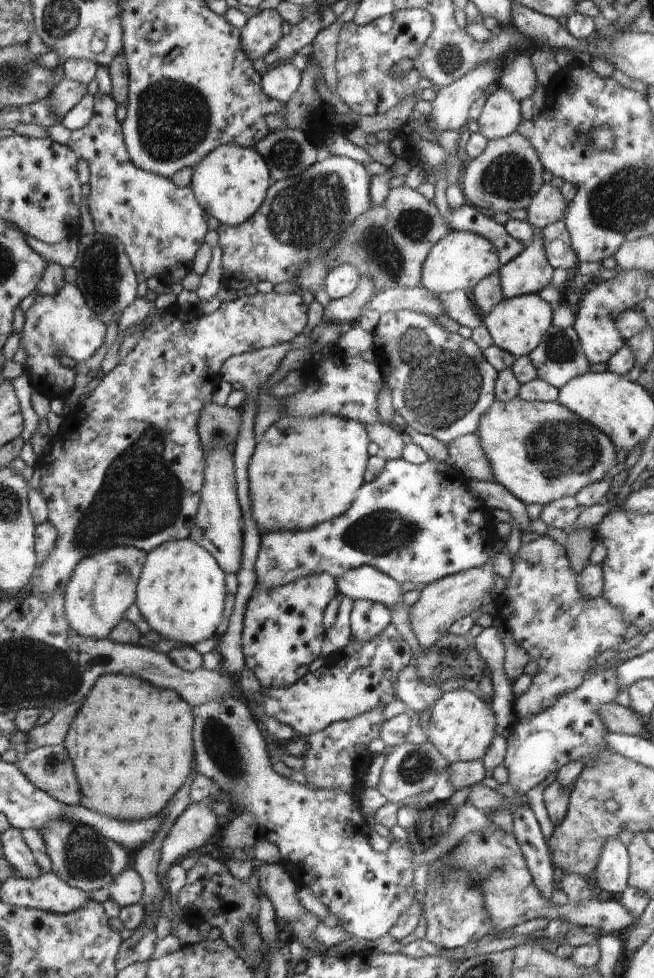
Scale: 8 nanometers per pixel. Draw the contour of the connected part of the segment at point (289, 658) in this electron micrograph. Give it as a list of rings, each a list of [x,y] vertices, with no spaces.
[[[328,573],[297,578],[277,587],[255,586],[243,616],[241,649],[246,667],[252,670],[262,688],[294,684],[322,655],[321,644],[326,631],[323,612],[336,593],[335,578]]]

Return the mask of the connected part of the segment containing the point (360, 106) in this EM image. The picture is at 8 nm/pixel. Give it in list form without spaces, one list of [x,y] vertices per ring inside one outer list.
[[[419,8],[400,9],[365,25],[356,26],[352,21],[344,23],[337,40],[335,92],[348,105],[351,112],[356,112],[362,116],[384,114],[390,108],[394,108],[405,96],[420,98],[422,90],[418,89],[418,80],[421,76],[416,69],[413,68],[404,78],[392,78],[390,70],[402,58],[414,60],[420,54],[420,50],[422,50],[432,31],[432,15],[427,10]]]

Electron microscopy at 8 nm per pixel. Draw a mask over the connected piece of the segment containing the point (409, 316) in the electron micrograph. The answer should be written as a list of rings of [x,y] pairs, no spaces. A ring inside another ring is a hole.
[[[411,310],[381,314],[373,332],[371,349],[383,382],[389,386],[394,410],[416,432],[430,434],[442,444],[447,445],[459,436],[475,433],[480,417],[483,417],[496,399],[495,382],[498,372],[484,358],[480,347],[470,337],[445,332],[428,315]]]

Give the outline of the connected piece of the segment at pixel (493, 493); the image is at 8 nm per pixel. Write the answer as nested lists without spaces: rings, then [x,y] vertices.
[[[467,480],[469,491],[483,501],[491,509],[507,510],[512,515],[520,530],[524,531],[531,523],[527,513],[527,505],[518,500],[509,490],[496,481]]]

